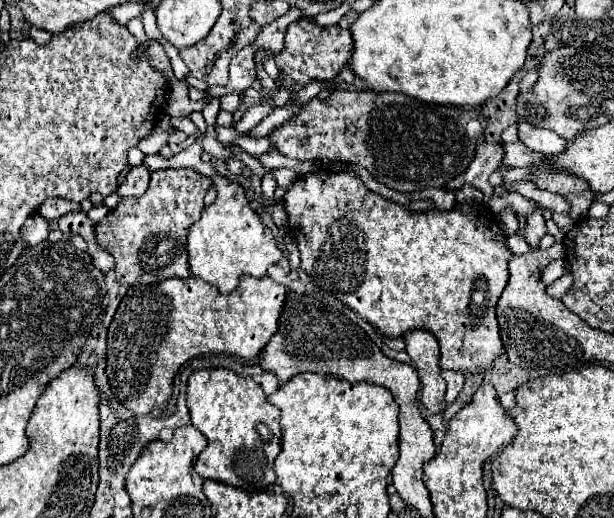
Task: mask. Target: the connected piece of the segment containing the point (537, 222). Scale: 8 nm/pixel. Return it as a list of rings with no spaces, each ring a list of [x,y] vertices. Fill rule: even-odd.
[[[536,204],[536,210],[526,218],[524,238],[530,246],[538,246],[538,242],[544,234],[546,234],[546,224],[544,224],[544,218],[542,218],[542,206]]]

